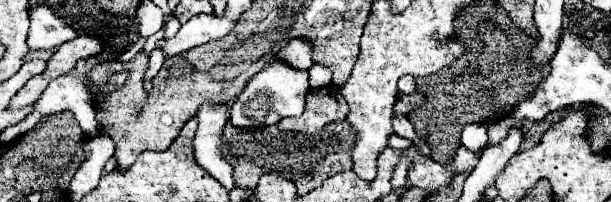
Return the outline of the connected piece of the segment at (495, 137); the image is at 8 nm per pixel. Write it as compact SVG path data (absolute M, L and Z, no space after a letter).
M504 118L504 120L500 120L500 122L494 124L494 126L490 128L490 132L488 132L488 136L490 136L490 144L496 144L496 142L504 140L506 134L508 134L508 128L510 128L512 124L514 124L514 126L524 126L522 122L512 120L512 118Z

